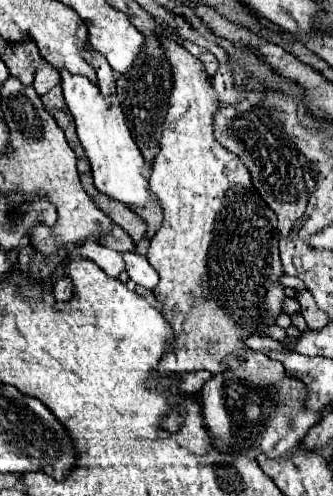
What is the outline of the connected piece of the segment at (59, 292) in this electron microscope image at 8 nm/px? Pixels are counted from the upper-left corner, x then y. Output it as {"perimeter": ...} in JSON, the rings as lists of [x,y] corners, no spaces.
{"perimeter":[[[55,276],[53,296],[57,302],[65,302],[65,296],[73,296],[73,282],[67,276]]]}

